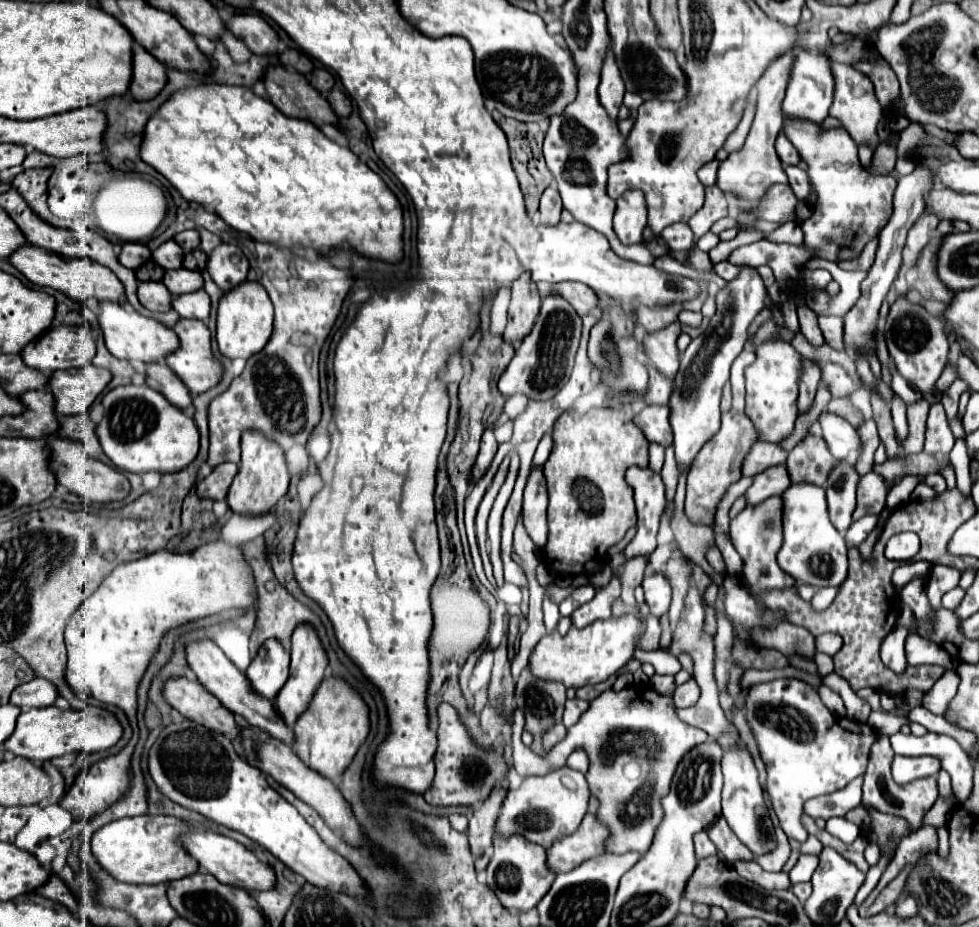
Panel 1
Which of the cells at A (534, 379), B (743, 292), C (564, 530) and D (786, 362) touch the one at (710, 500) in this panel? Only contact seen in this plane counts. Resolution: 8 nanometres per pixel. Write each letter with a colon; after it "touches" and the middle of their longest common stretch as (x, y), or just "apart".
A: apart
B: touches (706, 441)
C: apart
D: touches (753, 424)

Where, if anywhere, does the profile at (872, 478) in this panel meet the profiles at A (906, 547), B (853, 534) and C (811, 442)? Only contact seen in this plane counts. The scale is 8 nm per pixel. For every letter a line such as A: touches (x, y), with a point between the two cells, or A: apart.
A: apart
B: touches (865, 516)
C: apart

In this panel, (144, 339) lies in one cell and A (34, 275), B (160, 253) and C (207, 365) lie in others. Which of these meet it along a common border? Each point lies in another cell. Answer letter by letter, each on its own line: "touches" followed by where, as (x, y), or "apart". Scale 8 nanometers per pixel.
A: touches (111, 299)
B: apart
C: touches (178, 345)

